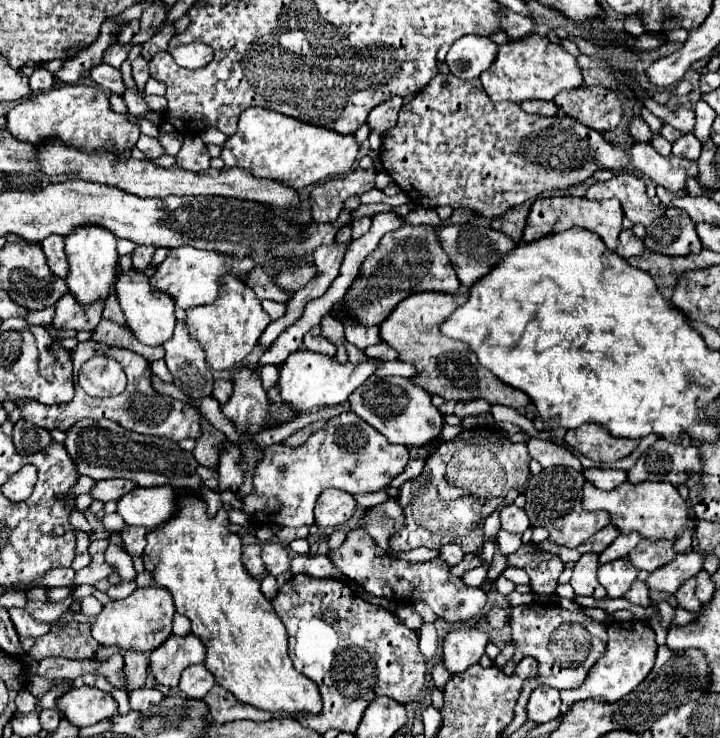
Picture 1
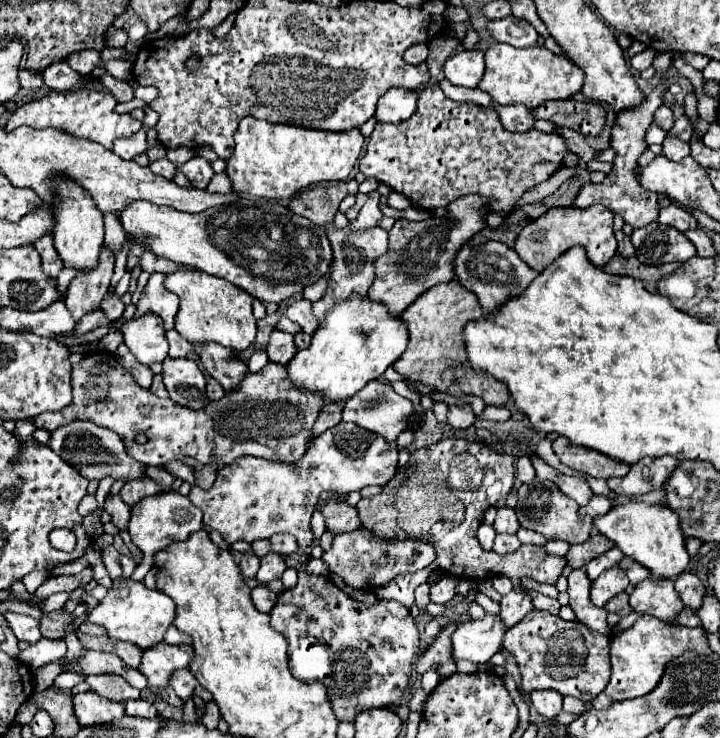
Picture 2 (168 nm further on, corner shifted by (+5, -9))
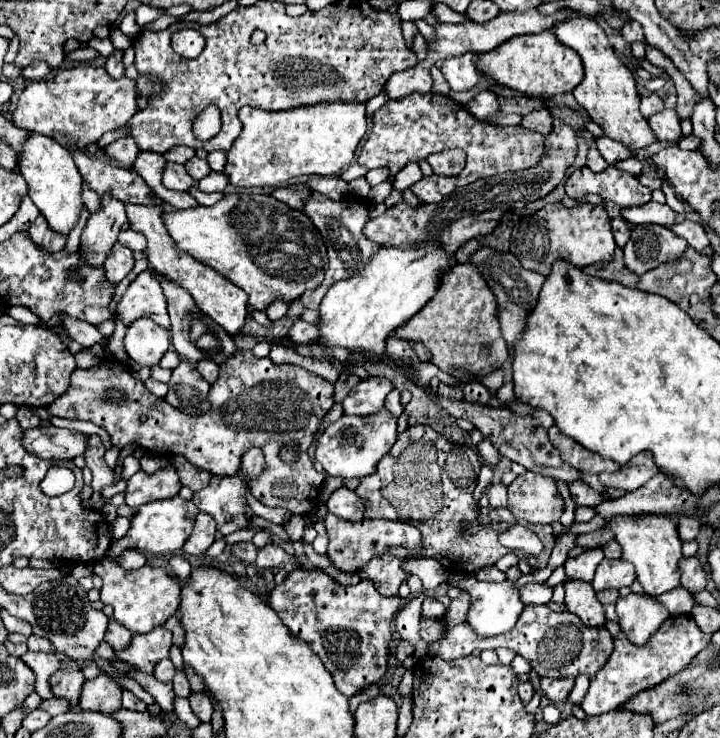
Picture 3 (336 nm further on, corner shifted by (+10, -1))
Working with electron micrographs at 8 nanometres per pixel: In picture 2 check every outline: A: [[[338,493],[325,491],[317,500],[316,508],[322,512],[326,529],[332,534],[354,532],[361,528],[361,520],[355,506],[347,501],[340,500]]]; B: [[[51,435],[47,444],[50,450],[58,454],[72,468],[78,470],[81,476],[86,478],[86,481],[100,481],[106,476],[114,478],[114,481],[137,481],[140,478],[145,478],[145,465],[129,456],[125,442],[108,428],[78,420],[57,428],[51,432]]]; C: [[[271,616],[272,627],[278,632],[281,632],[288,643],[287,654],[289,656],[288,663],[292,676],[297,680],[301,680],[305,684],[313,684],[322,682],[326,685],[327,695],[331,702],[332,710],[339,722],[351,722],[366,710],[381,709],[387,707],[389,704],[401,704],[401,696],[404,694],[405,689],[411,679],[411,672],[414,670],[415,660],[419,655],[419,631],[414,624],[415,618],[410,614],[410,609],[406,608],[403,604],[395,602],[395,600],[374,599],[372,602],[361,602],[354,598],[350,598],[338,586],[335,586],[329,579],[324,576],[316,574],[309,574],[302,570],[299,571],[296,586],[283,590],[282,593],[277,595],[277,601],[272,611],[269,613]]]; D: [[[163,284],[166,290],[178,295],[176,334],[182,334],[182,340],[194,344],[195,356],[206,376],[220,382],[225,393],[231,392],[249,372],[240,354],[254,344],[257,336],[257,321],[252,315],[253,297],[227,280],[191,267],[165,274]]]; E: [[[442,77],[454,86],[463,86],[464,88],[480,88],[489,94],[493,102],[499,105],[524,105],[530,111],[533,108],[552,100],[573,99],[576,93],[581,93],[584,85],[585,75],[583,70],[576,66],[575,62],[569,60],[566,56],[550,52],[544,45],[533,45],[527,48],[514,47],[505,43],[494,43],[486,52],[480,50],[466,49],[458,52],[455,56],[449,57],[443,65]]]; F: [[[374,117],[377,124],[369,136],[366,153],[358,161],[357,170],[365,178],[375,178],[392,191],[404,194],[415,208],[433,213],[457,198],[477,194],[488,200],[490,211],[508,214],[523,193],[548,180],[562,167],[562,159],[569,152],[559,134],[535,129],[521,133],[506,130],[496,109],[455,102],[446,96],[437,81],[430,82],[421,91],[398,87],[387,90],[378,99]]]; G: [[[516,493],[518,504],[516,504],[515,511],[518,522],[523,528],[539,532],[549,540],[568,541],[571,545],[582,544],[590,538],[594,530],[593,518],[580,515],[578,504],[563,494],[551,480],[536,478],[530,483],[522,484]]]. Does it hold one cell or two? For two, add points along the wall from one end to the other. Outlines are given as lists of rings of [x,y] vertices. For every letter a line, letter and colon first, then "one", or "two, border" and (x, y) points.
A: one
B: one
C: one
D: two, border (194, 344), (200, 345), (216, 341), (239, 355)
E: two, border (484, 52), (484, 69), (477, 86)
F: two, border (419, 91), (416, 107), (408, 117), (398, 123), (377, 122)
G: one

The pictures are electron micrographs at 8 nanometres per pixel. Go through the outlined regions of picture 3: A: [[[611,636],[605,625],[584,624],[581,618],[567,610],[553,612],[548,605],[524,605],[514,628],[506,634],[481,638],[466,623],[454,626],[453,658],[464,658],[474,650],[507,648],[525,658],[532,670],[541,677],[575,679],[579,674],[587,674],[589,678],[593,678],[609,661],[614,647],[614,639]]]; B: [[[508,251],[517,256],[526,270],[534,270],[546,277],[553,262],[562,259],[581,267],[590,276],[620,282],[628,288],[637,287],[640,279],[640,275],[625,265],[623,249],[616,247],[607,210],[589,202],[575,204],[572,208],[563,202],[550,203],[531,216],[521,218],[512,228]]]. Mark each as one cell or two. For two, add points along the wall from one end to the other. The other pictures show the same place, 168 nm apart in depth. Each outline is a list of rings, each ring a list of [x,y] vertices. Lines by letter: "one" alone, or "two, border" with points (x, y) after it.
A: one
B: two, border (616, 247), (613, 250), (612, 257), (608, 260), (597, 261), (586, 265), (584, 268)

